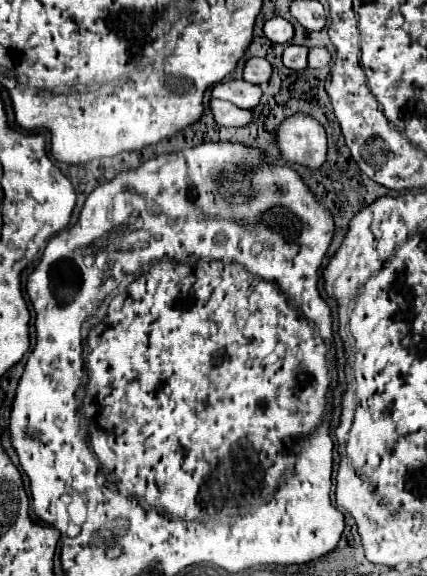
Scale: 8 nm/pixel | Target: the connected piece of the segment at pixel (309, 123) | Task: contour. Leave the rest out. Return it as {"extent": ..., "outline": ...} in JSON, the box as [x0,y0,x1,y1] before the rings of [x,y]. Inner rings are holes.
{"extent":[277,115,327,169],"outline":[[[309,115],[285,119],[277,131],[277,141],[289,163],[301,163],[309,169],[319,169],[325,163],[327,135],[321,123]]]}

